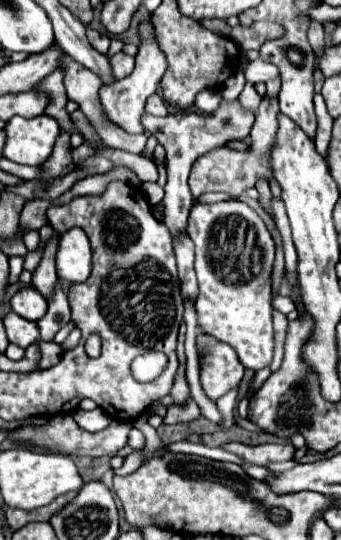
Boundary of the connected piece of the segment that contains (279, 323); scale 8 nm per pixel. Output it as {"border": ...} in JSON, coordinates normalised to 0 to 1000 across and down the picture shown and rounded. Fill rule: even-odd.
{"border":[[[801,574],[801,607],[806,607],[806,659],[801,659],[801,670],[795,670],[795,689],[806,689],[824,670],[830,670],[830,637],[836,637],[836,619],[842,619],[842,585],[830,585],[824,578]]]}

